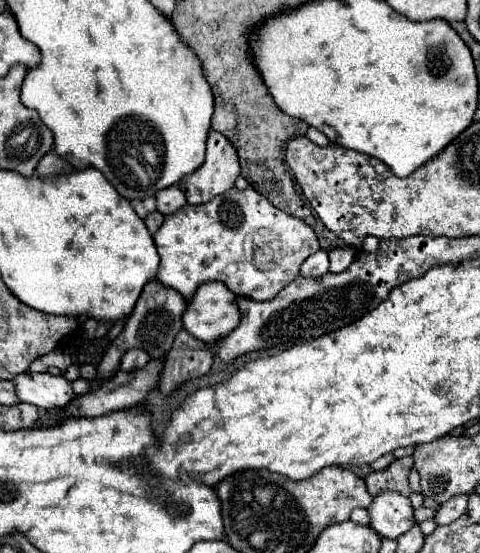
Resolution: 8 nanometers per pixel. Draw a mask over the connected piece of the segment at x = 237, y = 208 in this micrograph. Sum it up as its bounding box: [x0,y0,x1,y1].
[153,188,319,300]

